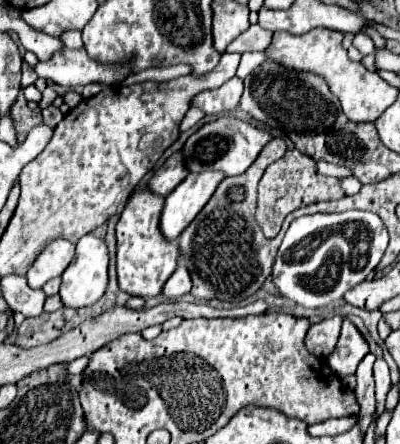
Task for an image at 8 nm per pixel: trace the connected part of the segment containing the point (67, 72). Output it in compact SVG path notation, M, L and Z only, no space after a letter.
M65 47L49 61L39 61L35 65L35 73L43 79L51 79L63 85L65 89L71 89L89 83L119 83L129 75L129 67L105 67L91 59L85 49L71 51Z

